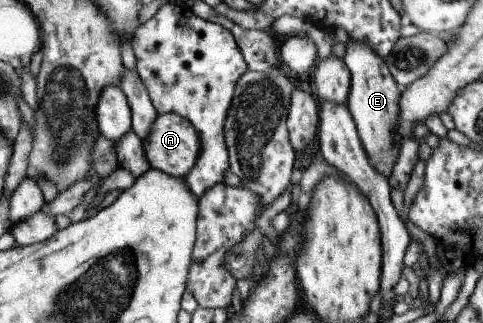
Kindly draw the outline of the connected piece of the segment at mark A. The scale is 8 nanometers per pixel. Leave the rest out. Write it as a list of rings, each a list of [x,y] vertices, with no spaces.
[[[163,113],[156,116],[152,122],[148,140],[143,142],[144,156],[151,168],[160,170],[174,178],[183,178],[196,162],[202,150],[199,132],[194,129],[183,117],[175,113]]]

